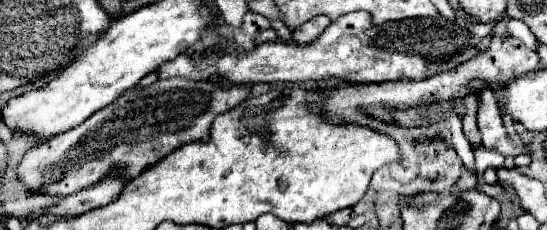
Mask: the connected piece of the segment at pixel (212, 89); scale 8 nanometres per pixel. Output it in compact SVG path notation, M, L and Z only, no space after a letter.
M169 79L145 89L129 89L101 111L95 111L85 123L29 149L17 173L31 191L49 195L77 193L97 183L115 163L127 165L135 177L189 141L209 141L211 117L235 109L247 97L251 97L251 87L247 85L223 87L191 79Z

